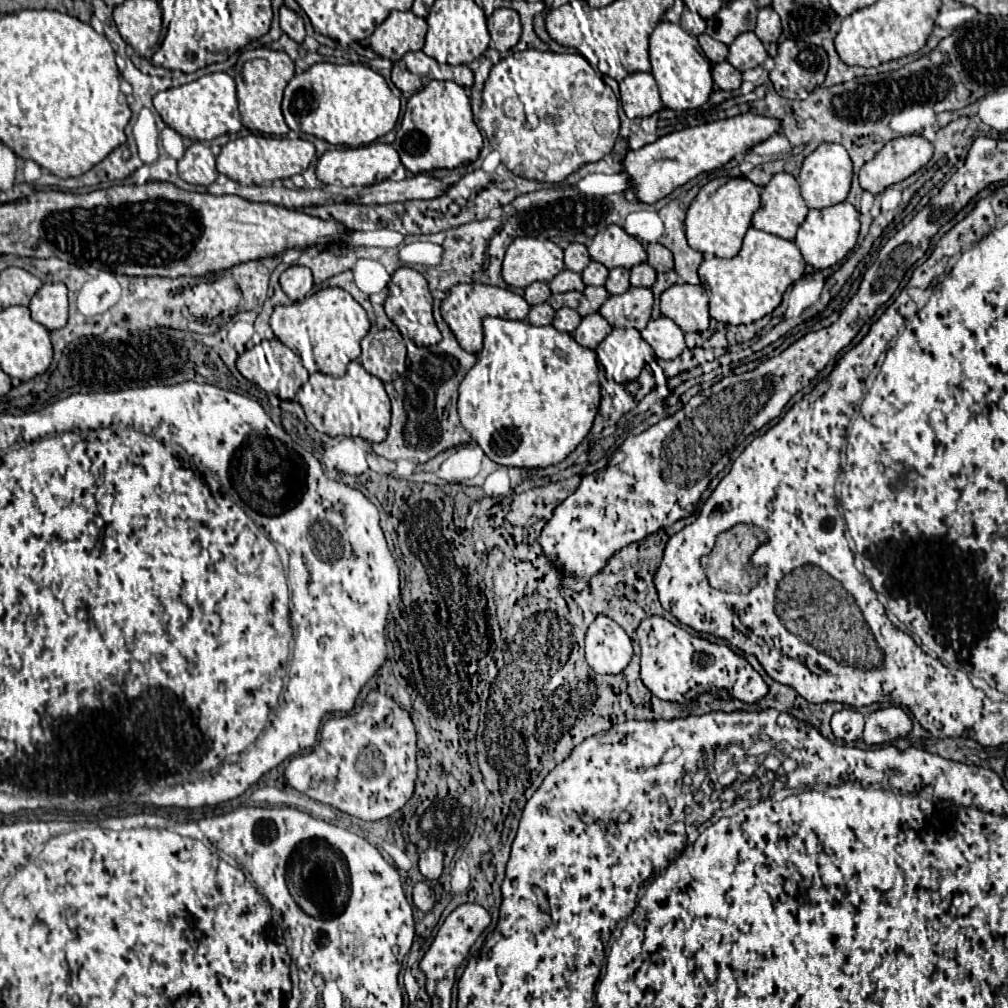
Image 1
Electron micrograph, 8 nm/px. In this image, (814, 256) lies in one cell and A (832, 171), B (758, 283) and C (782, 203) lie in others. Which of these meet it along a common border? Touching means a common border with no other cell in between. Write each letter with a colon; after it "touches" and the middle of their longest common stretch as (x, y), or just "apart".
A: touches (827, 206)
B: touches (800, 251)
C: touches (801, 223)

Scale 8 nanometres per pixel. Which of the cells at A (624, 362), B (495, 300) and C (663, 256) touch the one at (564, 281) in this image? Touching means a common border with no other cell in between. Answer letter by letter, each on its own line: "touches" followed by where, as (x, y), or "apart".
A: apart
B: apart
C: apart

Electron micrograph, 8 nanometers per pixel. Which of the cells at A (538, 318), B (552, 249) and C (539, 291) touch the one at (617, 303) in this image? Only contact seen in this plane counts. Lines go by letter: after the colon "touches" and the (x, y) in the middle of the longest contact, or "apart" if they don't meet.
A: apart
B: apart
C: apart

